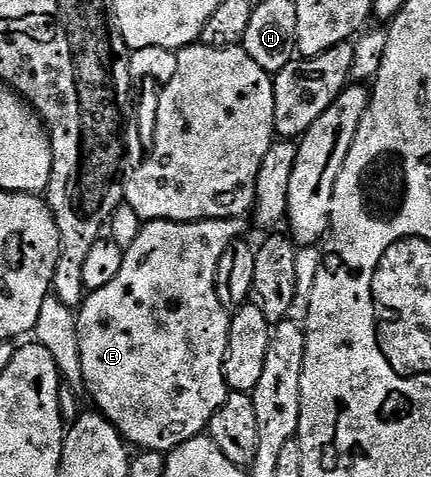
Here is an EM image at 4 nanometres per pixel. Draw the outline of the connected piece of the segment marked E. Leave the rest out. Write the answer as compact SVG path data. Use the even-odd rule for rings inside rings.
M233 218L218 220L204 220L202 222L149 222L140 229L137 240L126 247L123 263L117 276L100 290L90 291L84 297L82 306L77 311L81 372L90 400L95 401L94 409L102 414L108 422L115 425L116 430L123 435L128 443L141 445L144 450L162 450L170 452L176 450L185 440L200 437L210 427L213 412L221 408L221 404L228 396L227 381L223 375L223 365L227 355L227 341L229 340L229 324L231 314L217 300L215 277L217 264L231 243L240 237L244 223Z

